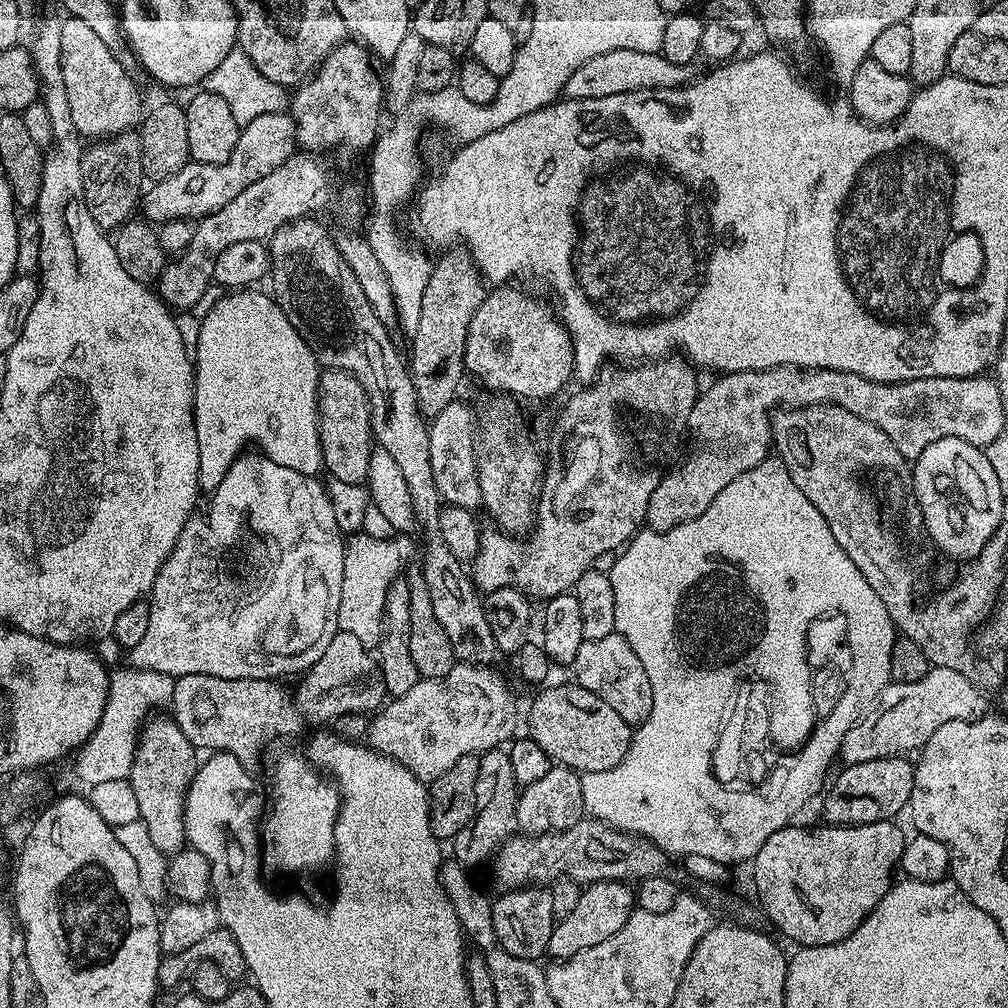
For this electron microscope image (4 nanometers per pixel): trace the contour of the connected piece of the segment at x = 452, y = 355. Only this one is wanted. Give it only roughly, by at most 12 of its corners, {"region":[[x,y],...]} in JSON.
{"region":[[467,251],[435,261],[412,336],[420,413],[438,415],[466,376],[485,281]]}

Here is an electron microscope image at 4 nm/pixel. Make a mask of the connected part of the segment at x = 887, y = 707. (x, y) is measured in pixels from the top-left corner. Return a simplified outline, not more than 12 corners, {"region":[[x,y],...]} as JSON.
{"region":[[958,670],[889,682],[842,738],[845,765],[919,750],[985,715]]}

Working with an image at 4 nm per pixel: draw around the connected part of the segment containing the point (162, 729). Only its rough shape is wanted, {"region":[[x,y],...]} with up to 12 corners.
{"region":[[171,718],[140,729],[139,820],[160,852],[185,847],[198,750]]}

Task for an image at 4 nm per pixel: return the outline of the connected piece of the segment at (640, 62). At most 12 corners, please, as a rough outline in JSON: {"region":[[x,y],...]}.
{"region":[[610,50],[570,76],[570,100],[683,88],[692,64]]}

